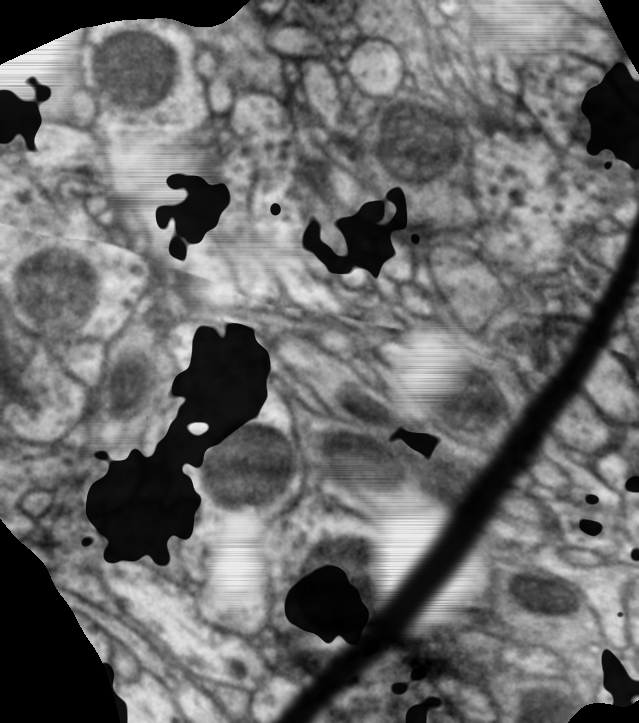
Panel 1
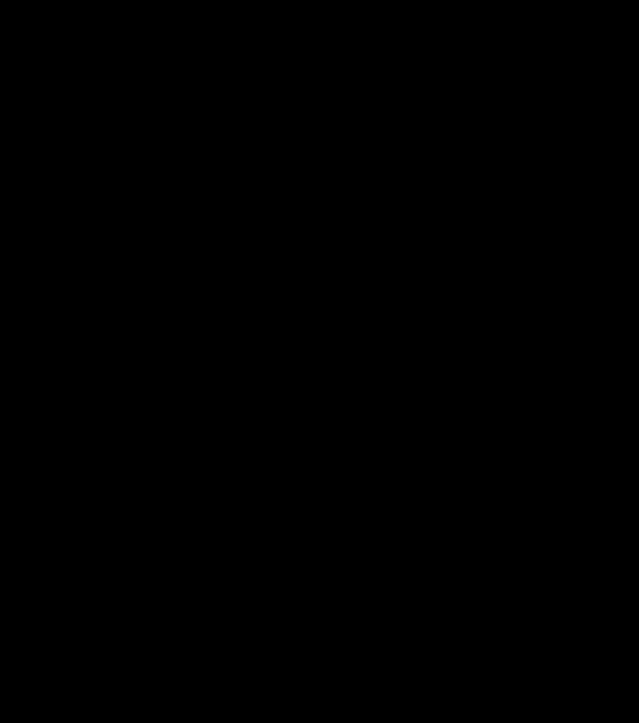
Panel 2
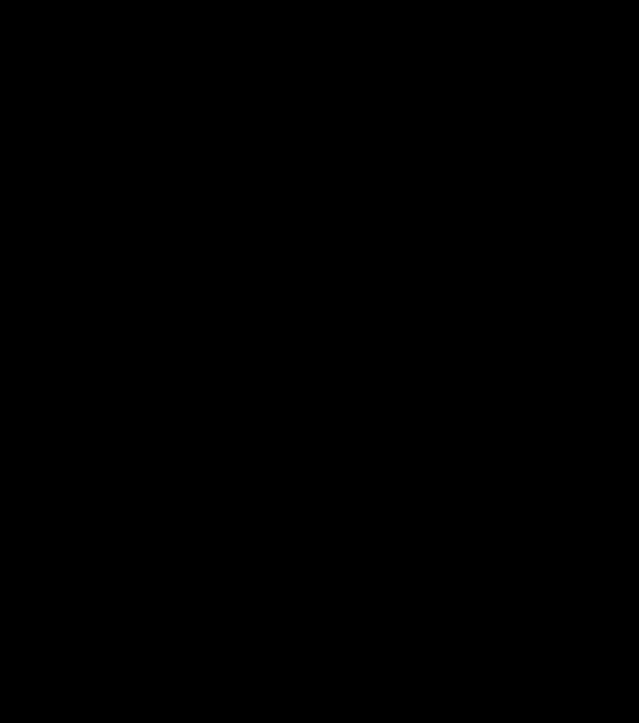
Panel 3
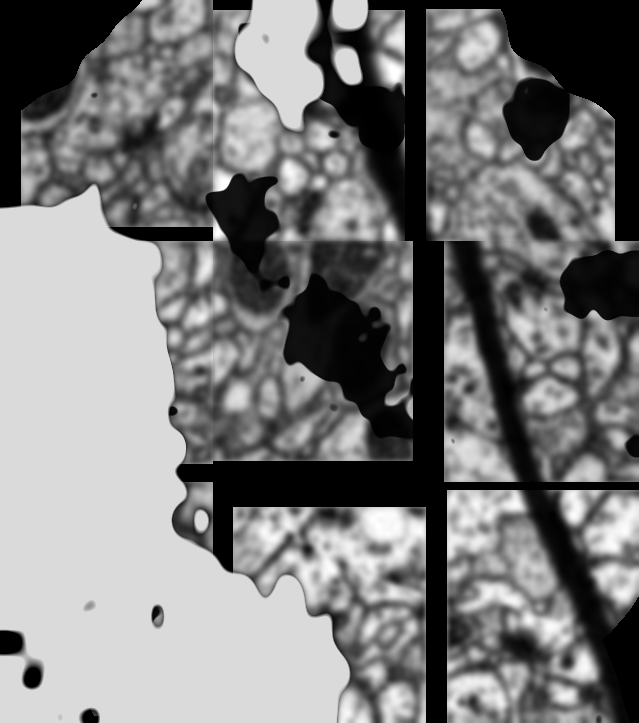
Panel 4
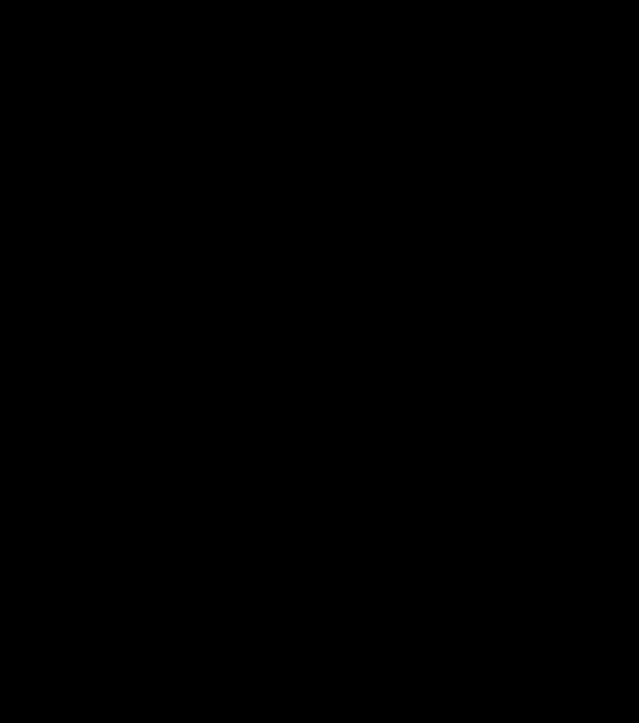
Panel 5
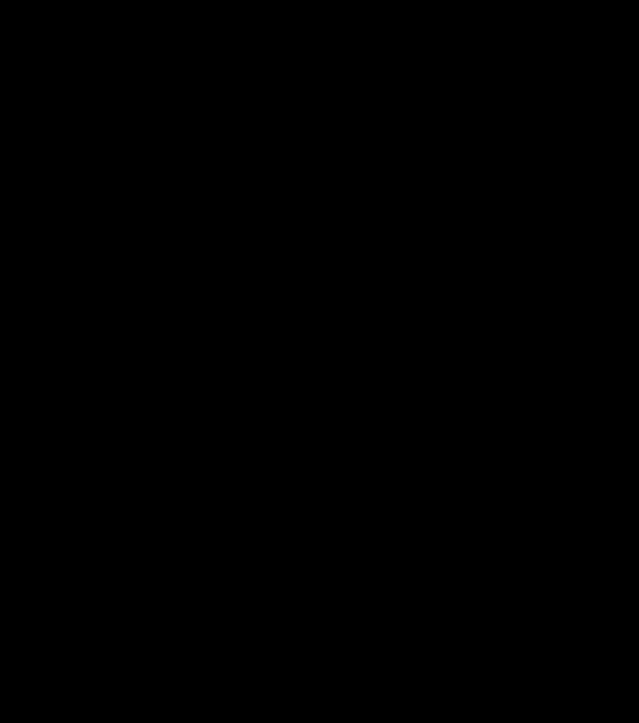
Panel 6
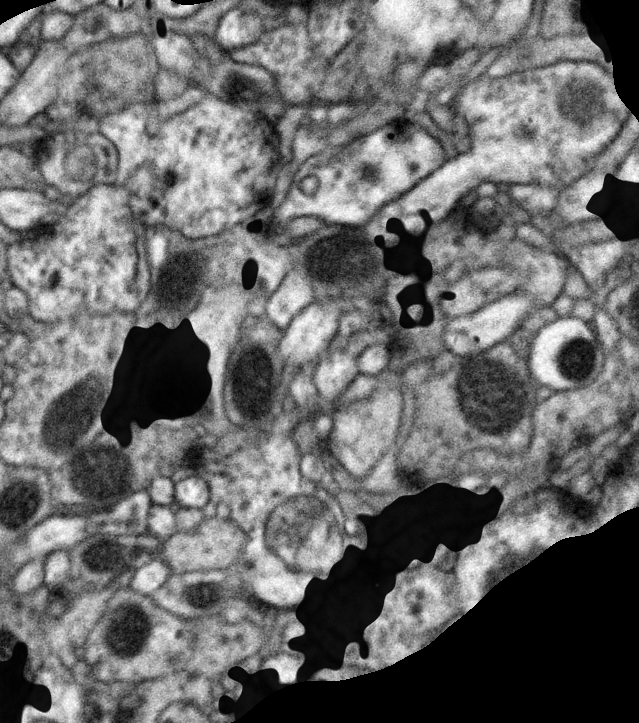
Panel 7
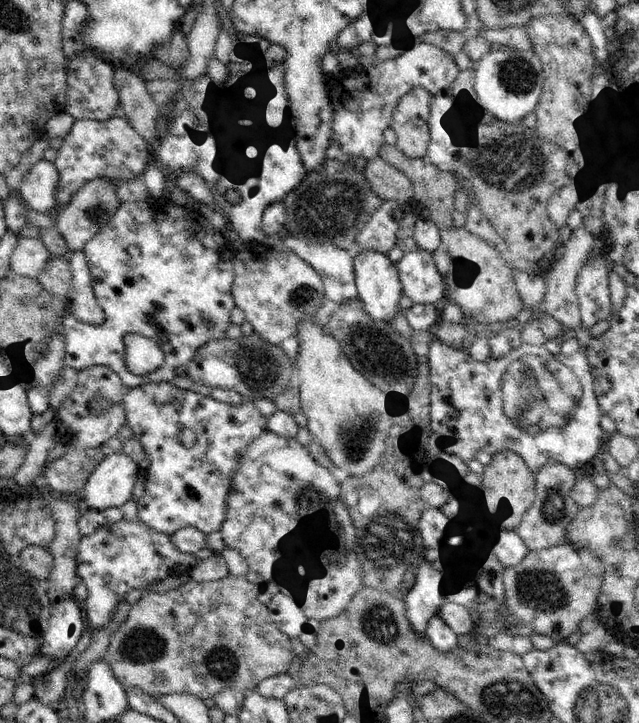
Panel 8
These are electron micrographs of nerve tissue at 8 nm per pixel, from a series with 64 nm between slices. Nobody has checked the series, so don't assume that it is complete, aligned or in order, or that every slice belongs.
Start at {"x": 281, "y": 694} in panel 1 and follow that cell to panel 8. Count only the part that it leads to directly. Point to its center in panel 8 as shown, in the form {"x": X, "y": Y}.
{"x": 112, "y": 485}

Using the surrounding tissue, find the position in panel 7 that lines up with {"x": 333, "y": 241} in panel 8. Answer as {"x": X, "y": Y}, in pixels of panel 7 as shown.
{"x": 318, "y": 281}

